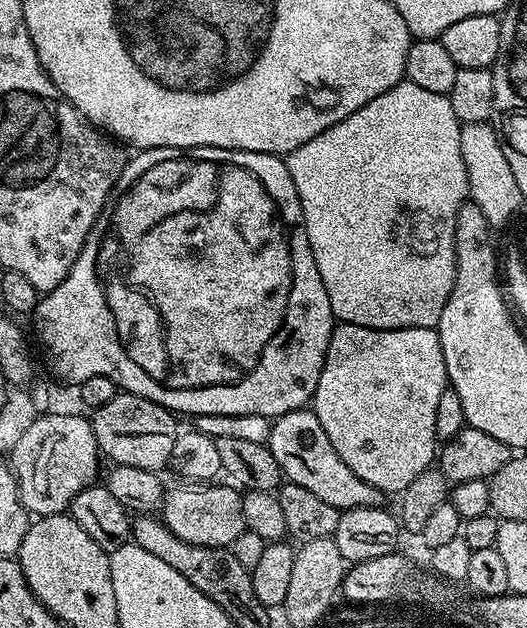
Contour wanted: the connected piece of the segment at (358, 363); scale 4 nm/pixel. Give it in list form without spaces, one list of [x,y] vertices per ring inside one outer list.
[[[339,322],[335,326],[332,337],[328,341],[328,353],[324,357],[324,369],[320,373],[320,381],[314,390],[312,409],[324,429],[328,433],[328,441],[332,441],[332,449],[360,477],[360,481],[368,481],[376,489],[384,493],[401,493],[420,477],[420,473],[431,470],[436,459],[436,444],[439,442],[436,433],[436,408],[440,401],[440,393],[448,390],[448,380],[446,378],[446,366],[444,365],[444,349],[440,349],[440,337],[433,327],[401,327],[400,329],[372,329],[364,325],[352,325],[351,323]]]

